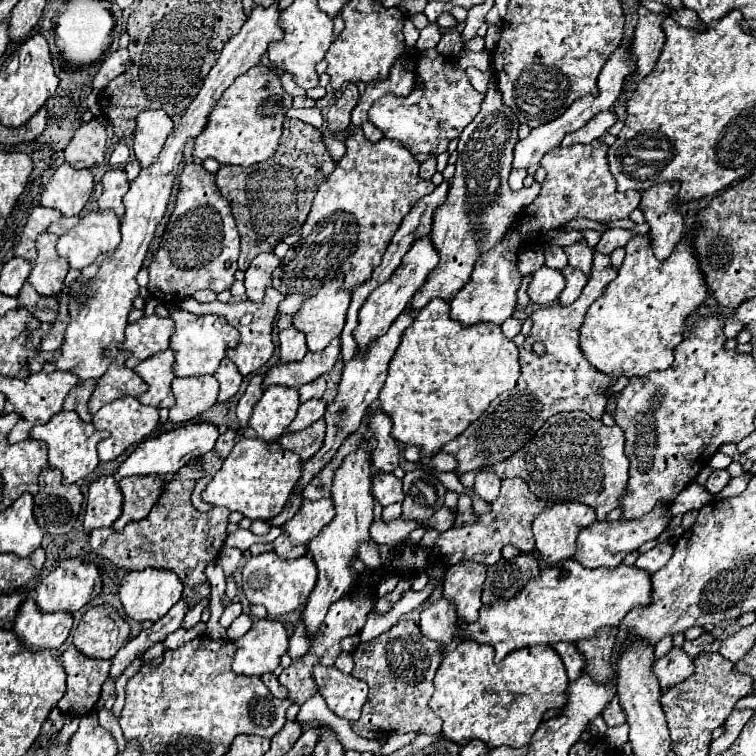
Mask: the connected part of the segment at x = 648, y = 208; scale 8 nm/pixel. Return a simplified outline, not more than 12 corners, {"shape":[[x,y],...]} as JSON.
{"shape":[[680,183],[642,193],[652,249],[664,261],[682,239]]}

